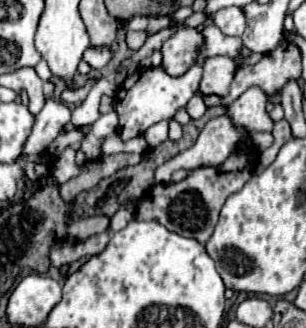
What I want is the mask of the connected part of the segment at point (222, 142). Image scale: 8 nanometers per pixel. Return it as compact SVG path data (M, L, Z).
M229 116L209 120L201 130L197 142L189 150L177 154L175 158L157 168L155 182L169 184L171 174L181 168L195 170L199 166L221 166L229 158L229 154L233 154L239 148L245 136L247 132L235 126Z

